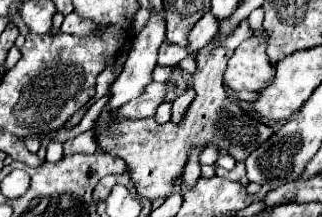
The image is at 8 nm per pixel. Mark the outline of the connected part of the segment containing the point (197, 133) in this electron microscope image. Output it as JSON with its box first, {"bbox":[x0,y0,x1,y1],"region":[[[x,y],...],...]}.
{"bbox":[97,20,273,200],"region":[[[243,20],[223,44],[211,42],[209,46],[199,50],[195,58],[197,72],[193,74],[193,90],[197,98],[187,108],[187,126],[179,126],[173,122],[159,126],[155,124],[155,118],[119,120],[115,112],[103,112],[97,118],[97,144],[103,152],[109,152],[125,160],[139,196],[157,200],[173,194],[177,190],[175,178],[181,178],[191,148],[205,148],[209,144],[215,144],[221,152],[231,154],[237,162],[243,162],[249,156],[249,152],[259,148],[273,134],[273,130],[267,124],[243,112],[239,104],[223,88],[223,72],[227,60],[231,58],[233,50],[251,34],[253,30]]]}

